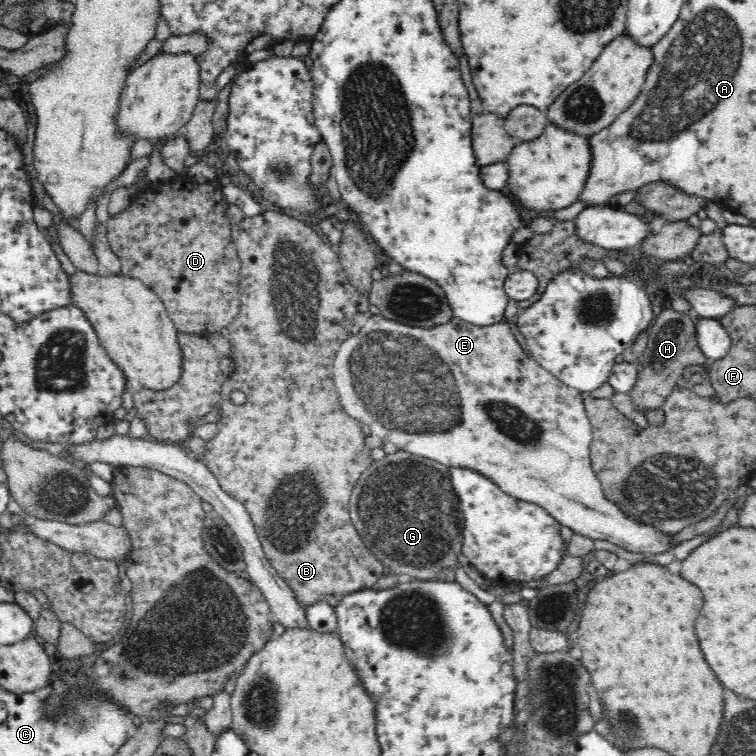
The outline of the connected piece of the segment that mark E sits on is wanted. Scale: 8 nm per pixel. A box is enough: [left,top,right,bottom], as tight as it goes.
[333,315,678,554]

